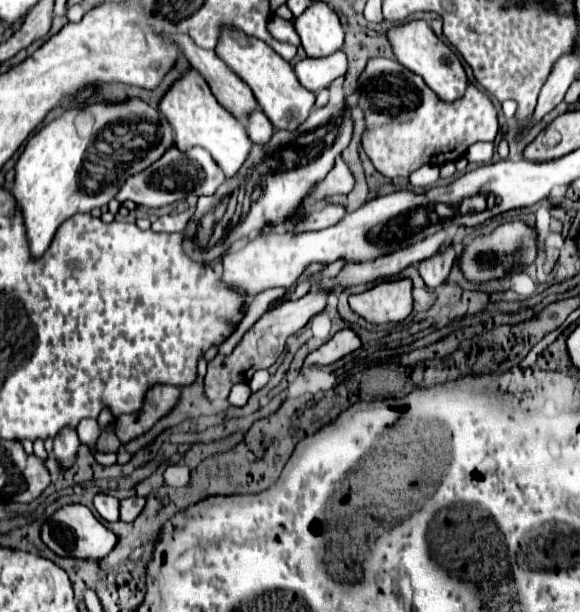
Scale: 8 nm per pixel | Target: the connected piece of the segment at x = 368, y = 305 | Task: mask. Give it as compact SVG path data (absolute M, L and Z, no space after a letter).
M408 277L376 283L372 289L350 295L350 307L372 323L404 321L412 311L412 281Z

